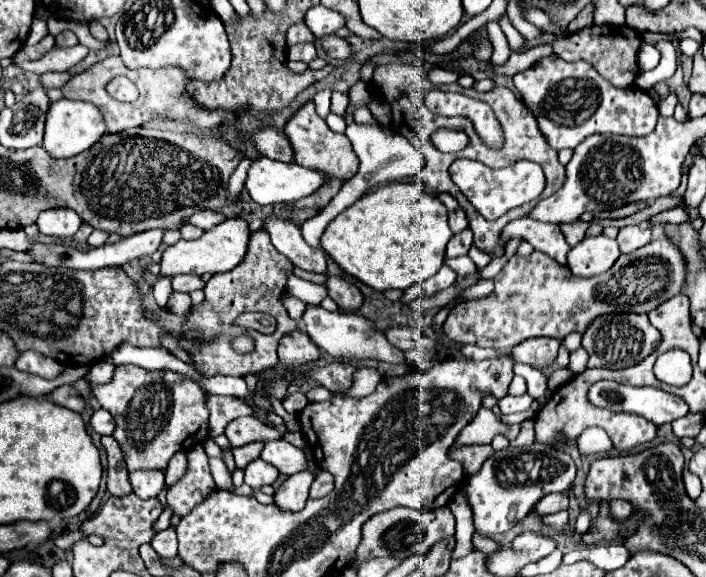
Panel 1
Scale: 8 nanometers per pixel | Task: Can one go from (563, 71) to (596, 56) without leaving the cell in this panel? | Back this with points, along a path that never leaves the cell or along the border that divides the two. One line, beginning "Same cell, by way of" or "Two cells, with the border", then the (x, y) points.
Two cells, with the border (553, 52), (558, 57), (569, 62), (585, 61), (589, 63), (592, 67), (596, 68), (596, 71), (600, 72), (600, 75), (606, 81), (621, 88)

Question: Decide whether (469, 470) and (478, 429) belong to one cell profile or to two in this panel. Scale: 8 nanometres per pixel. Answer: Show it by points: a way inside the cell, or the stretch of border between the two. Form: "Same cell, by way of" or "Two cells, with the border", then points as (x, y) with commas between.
Two cells, with the border (452, 449), (458, 450), (461, 446), (468, 446), (471, 444), (490, 444)

